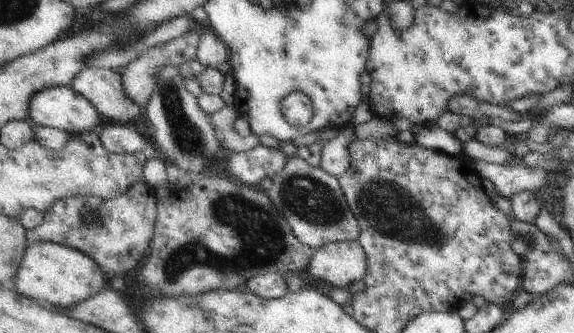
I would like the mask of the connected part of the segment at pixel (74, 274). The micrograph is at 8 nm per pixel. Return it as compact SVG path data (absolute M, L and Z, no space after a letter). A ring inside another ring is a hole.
M34 241L27 245L25 255L16 275L16 289L32 299L44 299L60 309L70 309L103 289L104 273L94 259L80 249L74 249L52 241Z

